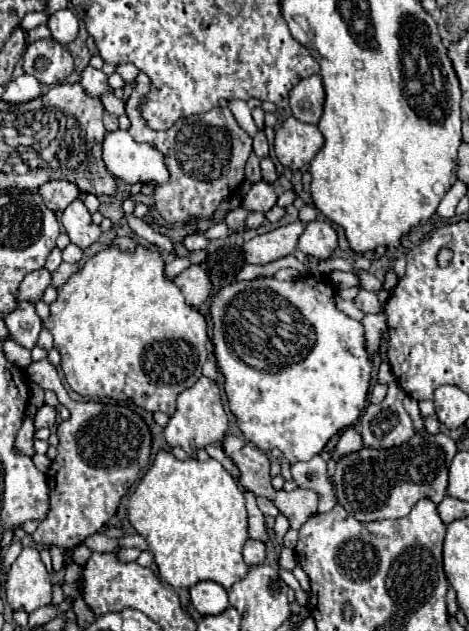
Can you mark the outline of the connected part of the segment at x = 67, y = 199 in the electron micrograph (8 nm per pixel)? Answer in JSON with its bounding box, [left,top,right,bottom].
[38,181,80,211]

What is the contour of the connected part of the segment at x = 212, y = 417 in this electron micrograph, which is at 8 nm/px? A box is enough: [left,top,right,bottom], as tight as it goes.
[164,377,228,457]

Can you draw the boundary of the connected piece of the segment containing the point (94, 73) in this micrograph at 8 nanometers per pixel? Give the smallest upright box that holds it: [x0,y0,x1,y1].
[82,67,112,97]

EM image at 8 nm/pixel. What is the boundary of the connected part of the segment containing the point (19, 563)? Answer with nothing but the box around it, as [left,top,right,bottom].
[6,547,52,613]

